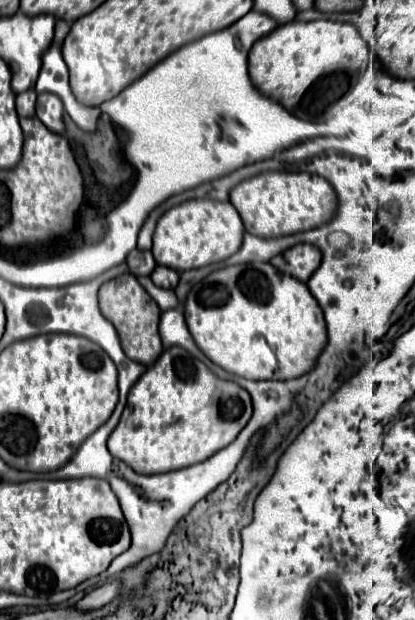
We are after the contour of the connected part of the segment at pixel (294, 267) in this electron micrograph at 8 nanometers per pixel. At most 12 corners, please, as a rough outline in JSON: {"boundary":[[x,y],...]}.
{"boundary":[[310,243],[294,245],[282,255],[286,273],[304,283],[322,261]]}

